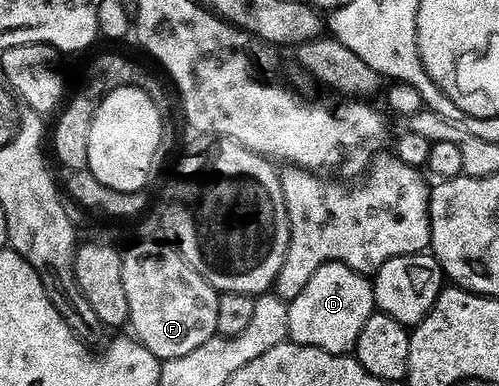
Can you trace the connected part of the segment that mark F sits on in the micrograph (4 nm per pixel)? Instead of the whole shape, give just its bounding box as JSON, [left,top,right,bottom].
[122,243,219,361]

